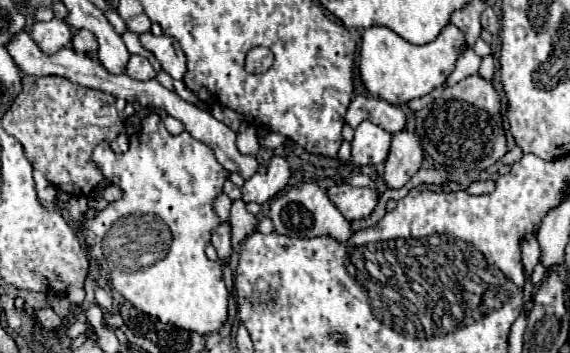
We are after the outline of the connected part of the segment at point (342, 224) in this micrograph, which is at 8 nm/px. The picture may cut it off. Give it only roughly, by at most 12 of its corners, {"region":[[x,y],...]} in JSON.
{"region":[[315,183],[273,199],[269,217],[287,237],[345,243],[349,221]]}

